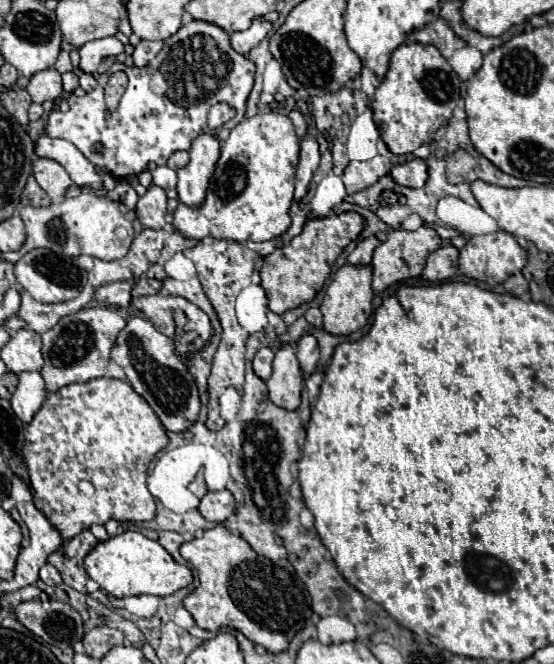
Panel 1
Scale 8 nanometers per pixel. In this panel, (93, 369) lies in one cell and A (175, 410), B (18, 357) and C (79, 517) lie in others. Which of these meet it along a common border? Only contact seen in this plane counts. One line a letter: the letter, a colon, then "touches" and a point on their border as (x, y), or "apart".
A: touches (116, 338)
B: touches (41, 353)
C: touches (76, 382)

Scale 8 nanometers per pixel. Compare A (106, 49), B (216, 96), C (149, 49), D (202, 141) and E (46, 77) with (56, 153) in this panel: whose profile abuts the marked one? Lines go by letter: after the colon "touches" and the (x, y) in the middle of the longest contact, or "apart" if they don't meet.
A: apart
B: touches (73, 145)
C: apart
D: apart
E: apart

